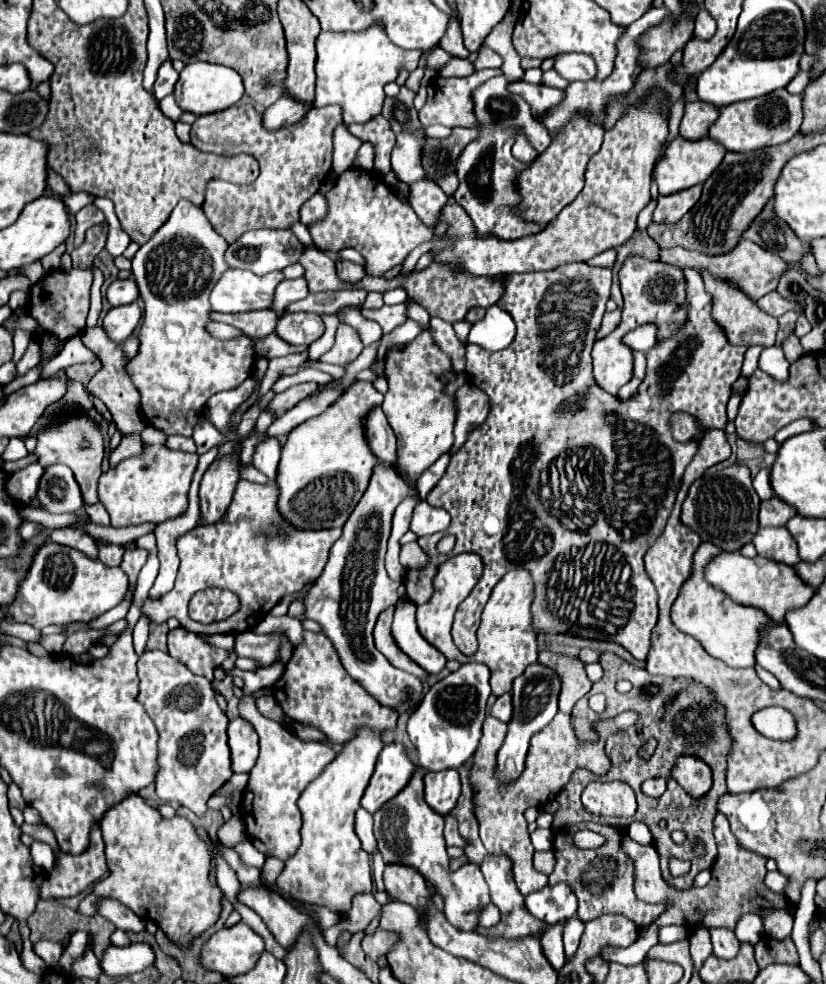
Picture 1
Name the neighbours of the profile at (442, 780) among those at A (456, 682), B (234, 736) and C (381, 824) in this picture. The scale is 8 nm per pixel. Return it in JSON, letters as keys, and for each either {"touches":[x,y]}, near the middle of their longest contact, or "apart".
{"A":{"touches":[440,770]},"B":"apart","C":{"touches":[426,801]}}

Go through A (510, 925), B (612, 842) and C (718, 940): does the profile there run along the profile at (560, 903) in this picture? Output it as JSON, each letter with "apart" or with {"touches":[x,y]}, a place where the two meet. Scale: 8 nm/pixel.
{"A":{"touches":[532,915]},"B":{"touches":[571,889]},"C":"apart"}

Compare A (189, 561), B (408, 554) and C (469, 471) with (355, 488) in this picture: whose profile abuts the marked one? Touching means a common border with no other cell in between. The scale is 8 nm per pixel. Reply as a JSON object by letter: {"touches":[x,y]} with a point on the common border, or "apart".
{"A":{"touches":[291,524]},"B":"apart","C":"apart"}

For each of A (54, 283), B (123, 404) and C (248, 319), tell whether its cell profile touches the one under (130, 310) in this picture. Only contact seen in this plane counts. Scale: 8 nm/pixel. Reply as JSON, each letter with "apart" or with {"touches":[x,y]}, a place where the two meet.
{"A":"apart","B":{"touches":[108,337]},"C":"apart"}

